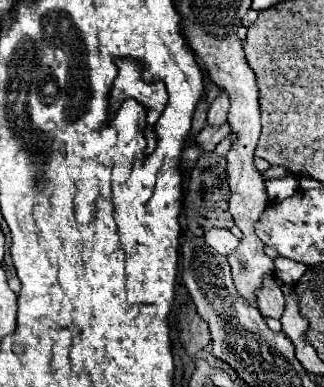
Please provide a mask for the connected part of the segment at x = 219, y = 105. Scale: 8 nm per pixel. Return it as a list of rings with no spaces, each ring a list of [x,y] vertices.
[[[220,88],[220,94],[218,94],[216,100],[210,104],[210,110],[208,110],[208,124],[220,126],[220,124],[226,120],[226,116],[228,116],[228,108],[230,108],[228,94],[224,92],[224,88]]]

